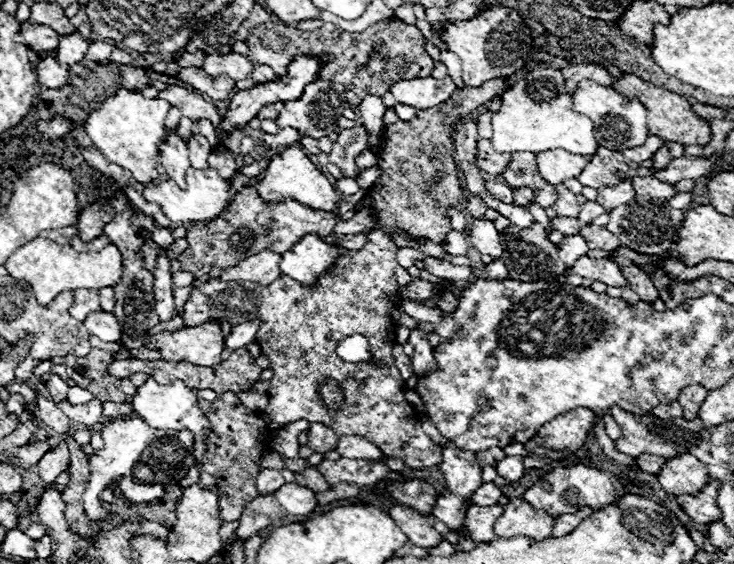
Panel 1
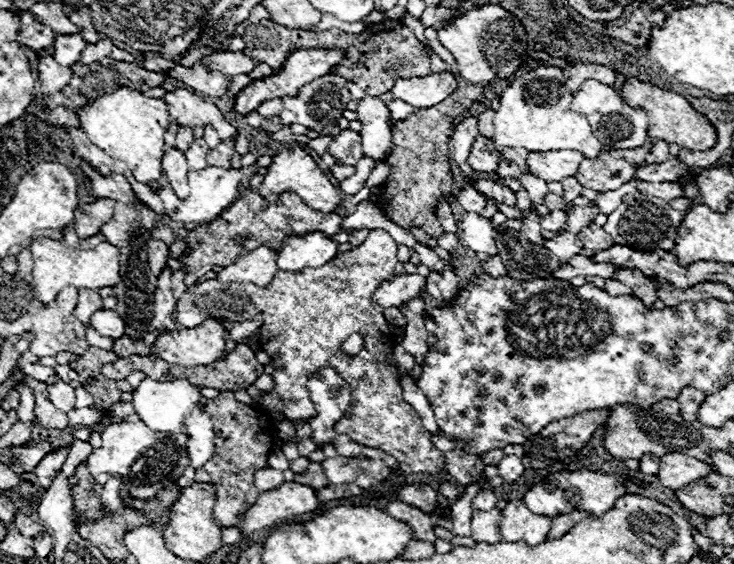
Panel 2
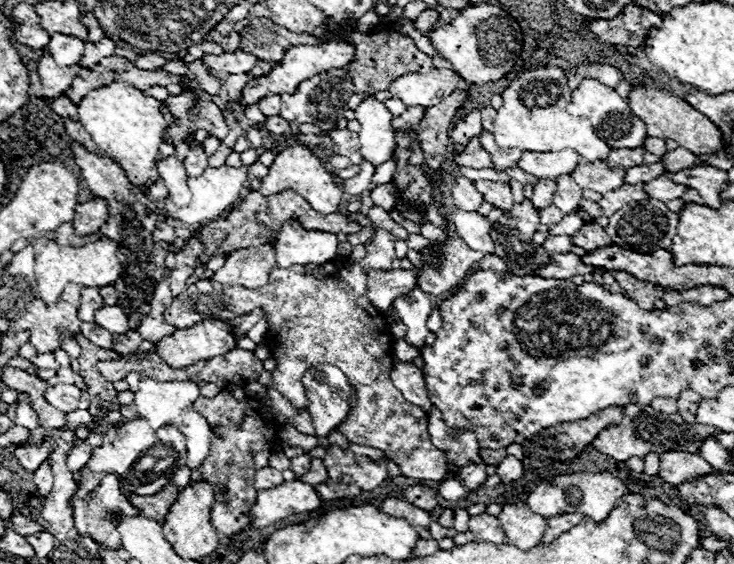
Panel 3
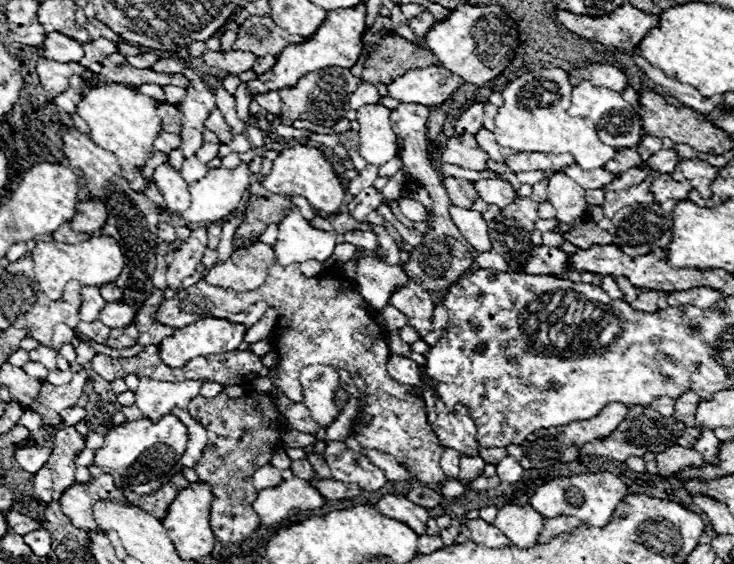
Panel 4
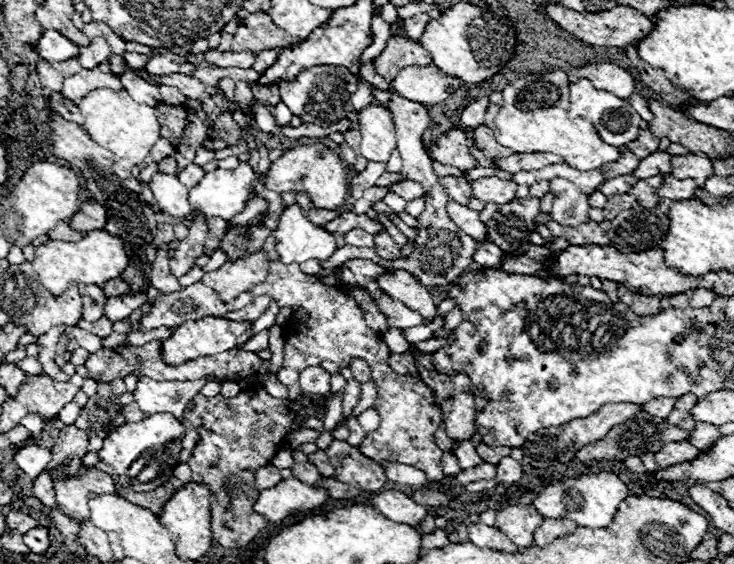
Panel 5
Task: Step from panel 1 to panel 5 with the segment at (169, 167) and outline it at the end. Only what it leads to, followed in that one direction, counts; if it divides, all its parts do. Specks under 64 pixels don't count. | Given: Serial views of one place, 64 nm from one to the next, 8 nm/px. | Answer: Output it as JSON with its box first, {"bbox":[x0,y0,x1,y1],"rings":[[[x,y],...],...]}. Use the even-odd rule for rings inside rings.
{"bbox":[150,172,190,218],"rings":[[[156,172],[152,176],[150,188],[156,196],[158,206],[174,216],[174,218],[186,218],[190,214],[190,202],[188,202],[188,188],[174,176],[166,172]]]}

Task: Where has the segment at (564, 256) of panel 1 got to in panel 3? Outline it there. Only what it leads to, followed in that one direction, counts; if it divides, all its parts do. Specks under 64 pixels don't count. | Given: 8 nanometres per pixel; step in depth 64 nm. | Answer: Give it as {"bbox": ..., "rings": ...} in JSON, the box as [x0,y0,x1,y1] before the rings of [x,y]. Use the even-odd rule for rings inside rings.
{"bbox":[542,236,574,252],"rings":[[[550,236],[542,246],[544,246],[548,252],[566,252],[568,248],[574,246],[574,242],[572,242],[572,238],[568,238],[568,236]]]}

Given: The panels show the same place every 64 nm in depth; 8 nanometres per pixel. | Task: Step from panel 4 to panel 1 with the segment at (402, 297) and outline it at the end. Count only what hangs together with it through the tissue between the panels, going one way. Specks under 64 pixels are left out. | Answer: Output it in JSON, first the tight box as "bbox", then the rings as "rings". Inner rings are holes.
{"bbox":[404,328,436,378],"rings":[[[418,328],[410,332],[408,342],[404,344],[404,352],[410,356],[412,360],[412,374],[416,374],[418,378],[430,374],[432,370],[436,370],[436,360],[434,360],[434,348],[428,344],[426,334],[420,332]]]}

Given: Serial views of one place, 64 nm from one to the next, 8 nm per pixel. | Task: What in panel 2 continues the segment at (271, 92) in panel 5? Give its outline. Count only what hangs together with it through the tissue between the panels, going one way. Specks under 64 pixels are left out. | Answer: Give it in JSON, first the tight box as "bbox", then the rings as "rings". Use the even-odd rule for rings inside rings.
{"bbox":[258,98,282,118],"rings":[[[276,98],[276,100],[268,100],[264,104],[258,106],[258,114],[264,116],[264,118],[270,118],[270,116],[278,116],[282,110],[282,100]]]}

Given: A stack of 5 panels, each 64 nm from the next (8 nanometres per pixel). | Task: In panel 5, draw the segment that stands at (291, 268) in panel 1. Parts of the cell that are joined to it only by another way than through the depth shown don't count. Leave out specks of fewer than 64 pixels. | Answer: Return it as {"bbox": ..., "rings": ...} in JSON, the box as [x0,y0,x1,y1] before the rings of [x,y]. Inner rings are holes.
{"bbox":[274,204,336,264],"rings":[[[292,204],[284,210],[274,236],[276,236],[276,254],[280,256],[280,262],[284,262],[284,264],[292,264],[292,262],[300,264],[310,258],[326,260],[336,250],[336,234],[328,234],[324,228],[308,222],[298,204]]]}

